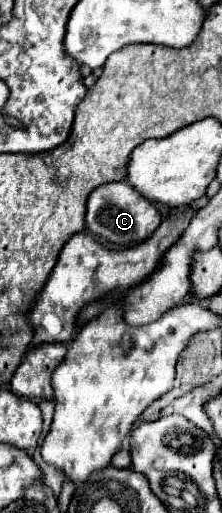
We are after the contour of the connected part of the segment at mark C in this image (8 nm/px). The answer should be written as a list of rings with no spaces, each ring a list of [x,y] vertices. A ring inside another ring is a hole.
[[[123,180],[123,182],[103,184],[91,192],[91,196],[87,200],[85,220],[87,220],[89,232],[107,238],[113,244],[131,246],[131,244],[139,244],[139,242],[147,240],[157,230],[157,226],[161,224],[163,218],[153,202],[149,202],[147,198],[141,198],[141,194],[137,194],[129,186],[129,182]]]

